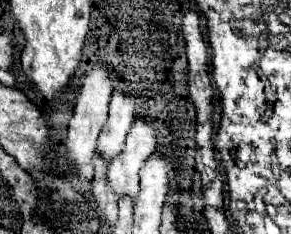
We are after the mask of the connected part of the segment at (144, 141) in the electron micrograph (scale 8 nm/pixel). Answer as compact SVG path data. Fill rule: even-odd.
M139 116L131 124L125 148L109 162L109 186L115 194L137 196L139 190L139 170L145 158L155 150L157 134L145 116Z

